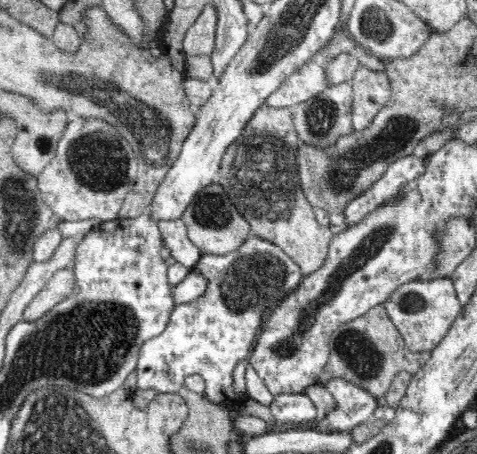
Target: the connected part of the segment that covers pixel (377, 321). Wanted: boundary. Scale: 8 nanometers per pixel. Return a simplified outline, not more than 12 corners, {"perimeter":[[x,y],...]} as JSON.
{"perimeter":[[384,303],[340,325],[318,379],[379,399],[422,370]]}

